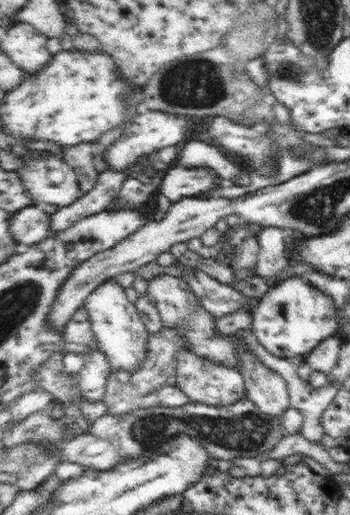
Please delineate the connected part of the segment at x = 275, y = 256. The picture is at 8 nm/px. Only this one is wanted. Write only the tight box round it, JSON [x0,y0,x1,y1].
[254,227,288,282]

